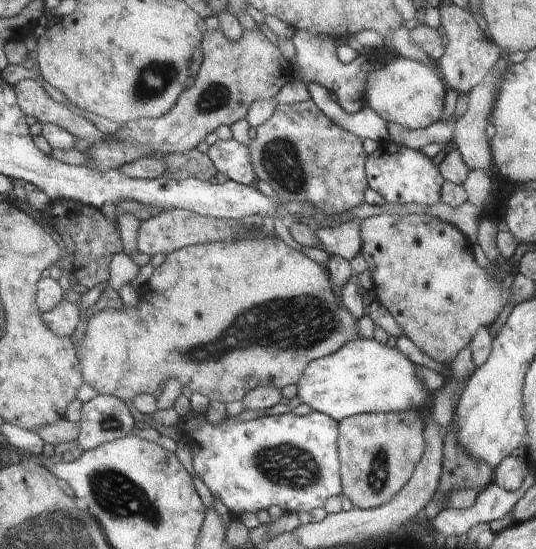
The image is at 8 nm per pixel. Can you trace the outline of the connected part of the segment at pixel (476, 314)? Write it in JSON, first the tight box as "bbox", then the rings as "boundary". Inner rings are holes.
{"bbox":[359,215,509,363],"boundary":[[[373,215],[359,221],[359,255],[365,261],[378,302],[395,321],[413,345],[437,363],[450,363],[457,353],[468,346],[481,326],[488,327],[507,303],[509,292],[500,289],[488,273],[475,264],[468,240],[438,218],[421,215]]]}

